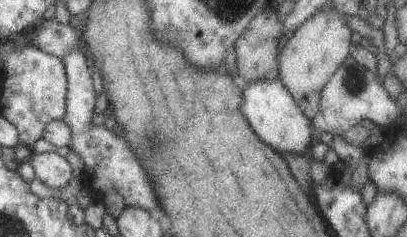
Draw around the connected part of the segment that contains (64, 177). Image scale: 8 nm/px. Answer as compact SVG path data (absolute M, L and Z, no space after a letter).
M32 152L27 162L34 171L34 177L48 187L64 187L73 178L68 161L58 153Z

